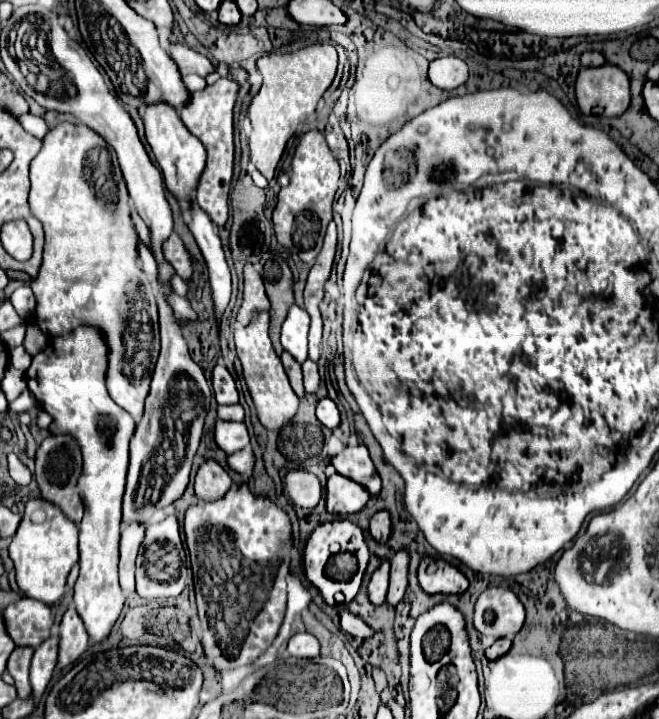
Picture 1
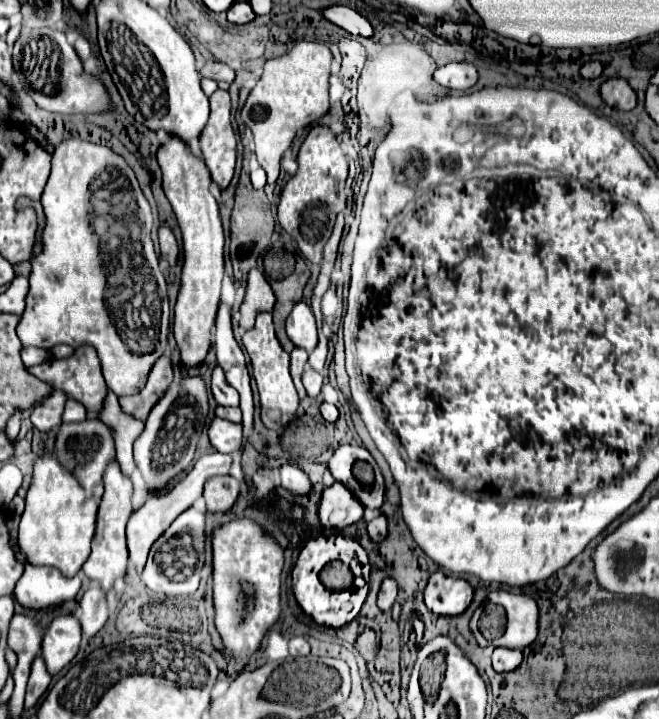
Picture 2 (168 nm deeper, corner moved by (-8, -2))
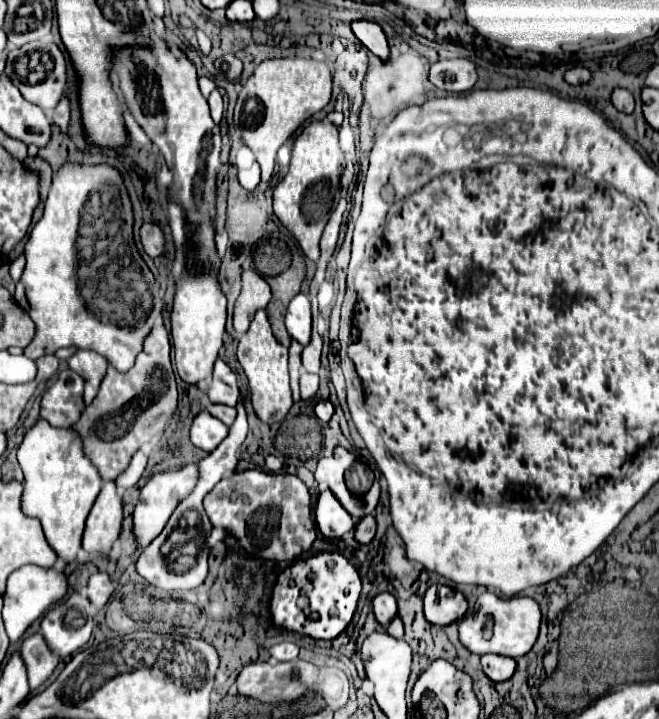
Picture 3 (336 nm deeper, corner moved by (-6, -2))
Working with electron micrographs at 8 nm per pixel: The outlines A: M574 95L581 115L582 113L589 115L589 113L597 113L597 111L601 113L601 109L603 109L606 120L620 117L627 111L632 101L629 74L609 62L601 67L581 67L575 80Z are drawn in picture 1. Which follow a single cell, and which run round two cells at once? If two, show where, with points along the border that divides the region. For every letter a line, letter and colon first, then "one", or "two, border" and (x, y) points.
A: one

